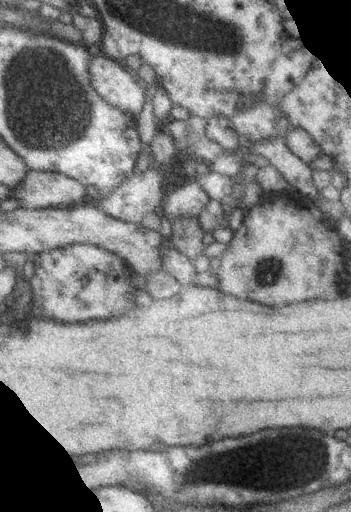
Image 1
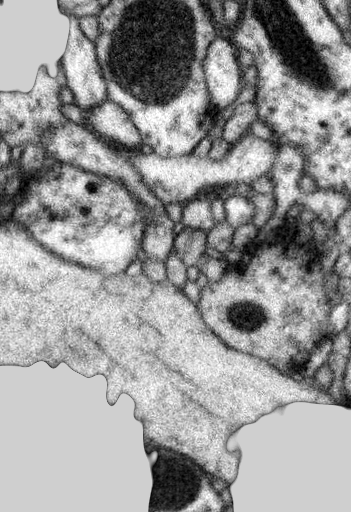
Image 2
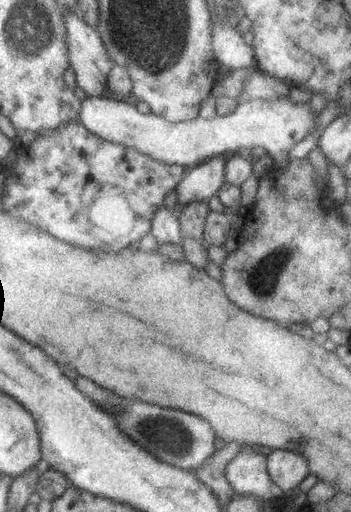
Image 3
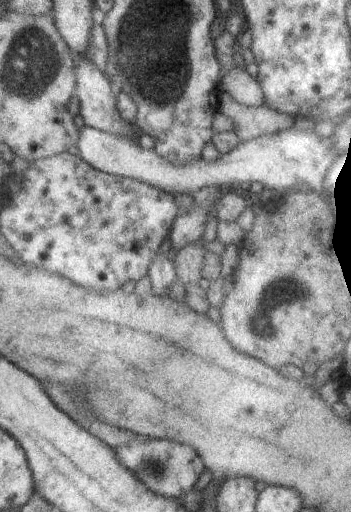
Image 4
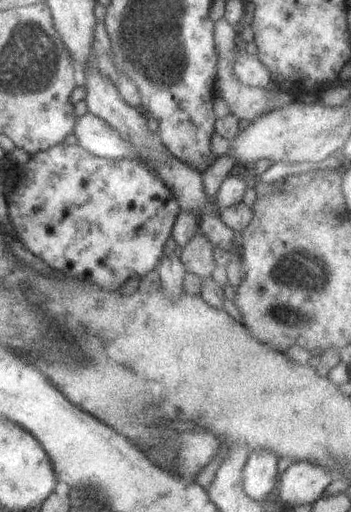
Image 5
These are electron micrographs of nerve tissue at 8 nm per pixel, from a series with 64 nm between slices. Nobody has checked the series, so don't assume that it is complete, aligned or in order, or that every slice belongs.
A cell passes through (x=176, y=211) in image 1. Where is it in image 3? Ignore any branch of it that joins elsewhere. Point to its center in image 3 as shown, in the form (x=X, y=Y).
(x=202, y=183)

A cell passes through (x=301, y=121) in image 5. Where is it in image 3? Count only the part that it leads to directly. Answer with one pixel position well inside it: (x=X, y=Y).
(x=277, y=125)

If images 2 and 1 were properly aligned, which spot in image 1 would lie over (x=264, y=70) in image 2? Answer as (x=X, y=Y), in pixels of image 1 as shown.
(x=153, y=59)

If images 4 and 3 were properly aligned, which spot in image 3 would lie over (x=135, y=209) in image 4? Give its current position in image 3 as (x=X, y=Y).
(x=137, y=176)

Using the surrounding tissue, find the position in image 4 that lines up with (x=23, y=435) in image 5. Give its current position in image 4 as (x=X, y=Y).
(x=6, y=441)

